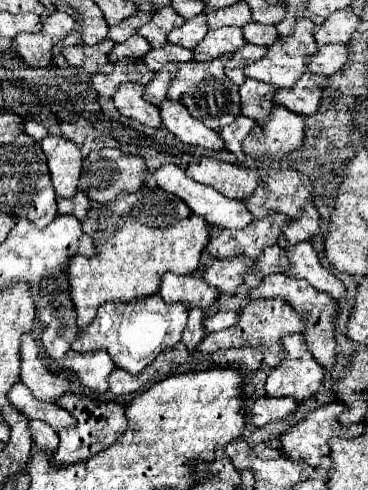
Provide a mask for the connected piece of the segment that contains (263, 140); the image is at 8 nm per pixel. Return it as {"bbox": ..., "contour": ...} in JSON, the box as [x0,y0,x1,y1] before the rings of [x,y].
{"bbox":[245,106,305,162],"contour":[[[275,106],[273,114],[259,120],[253,134],[245,140],[245,154],[251,160],[269,162],[281,160],[285,154],[295,152],[305,140],[305,120],[285,106]]]}

